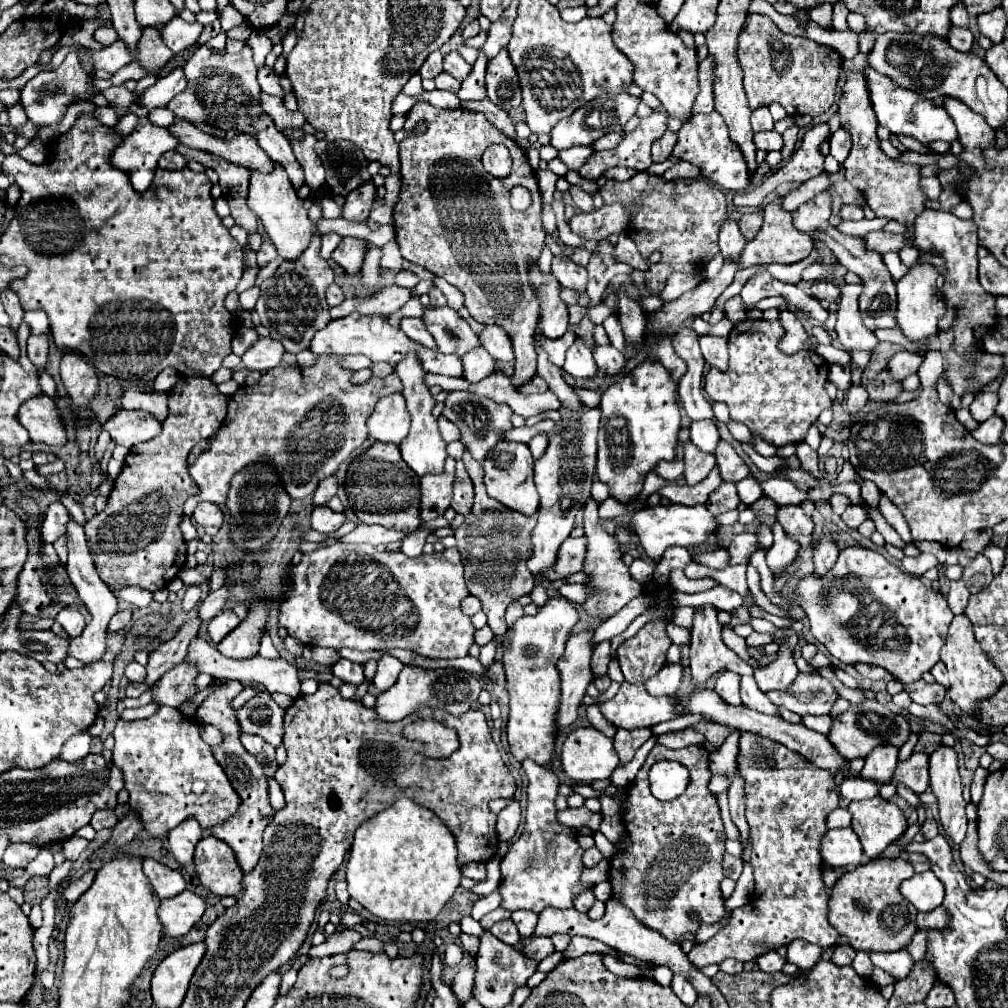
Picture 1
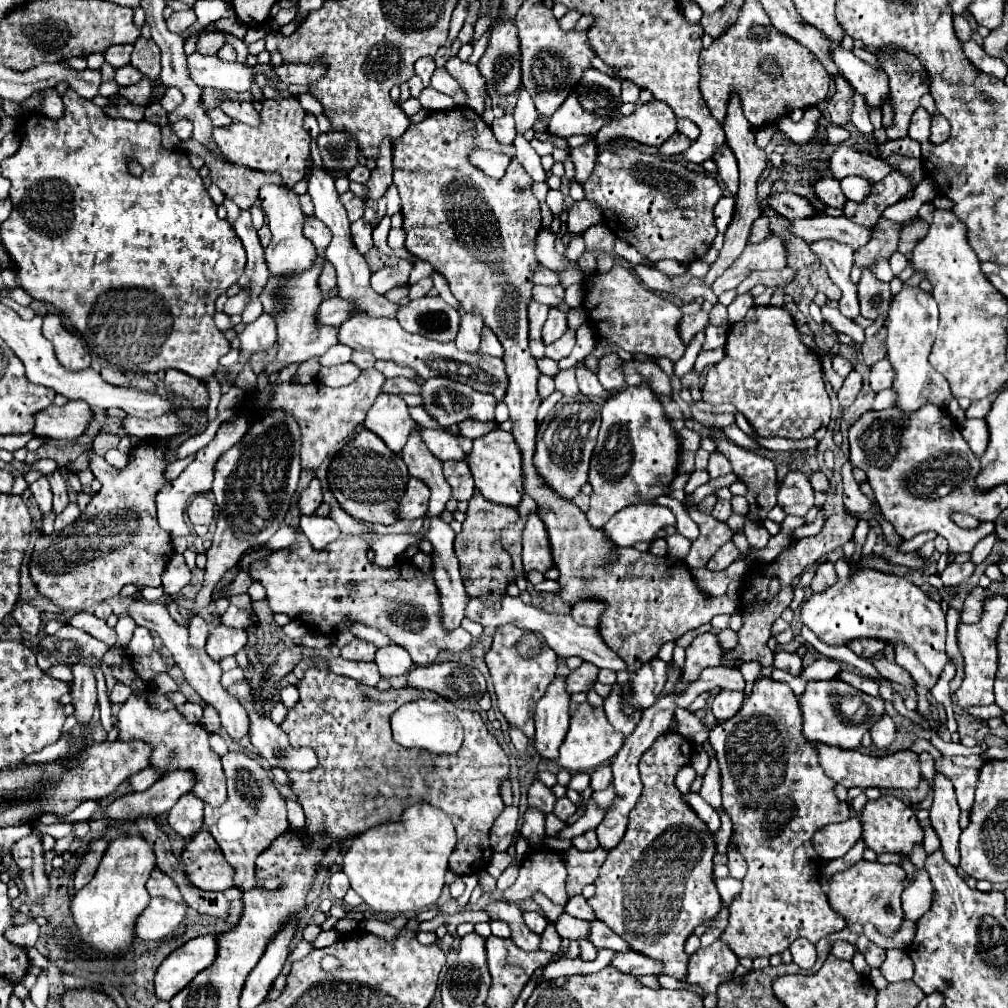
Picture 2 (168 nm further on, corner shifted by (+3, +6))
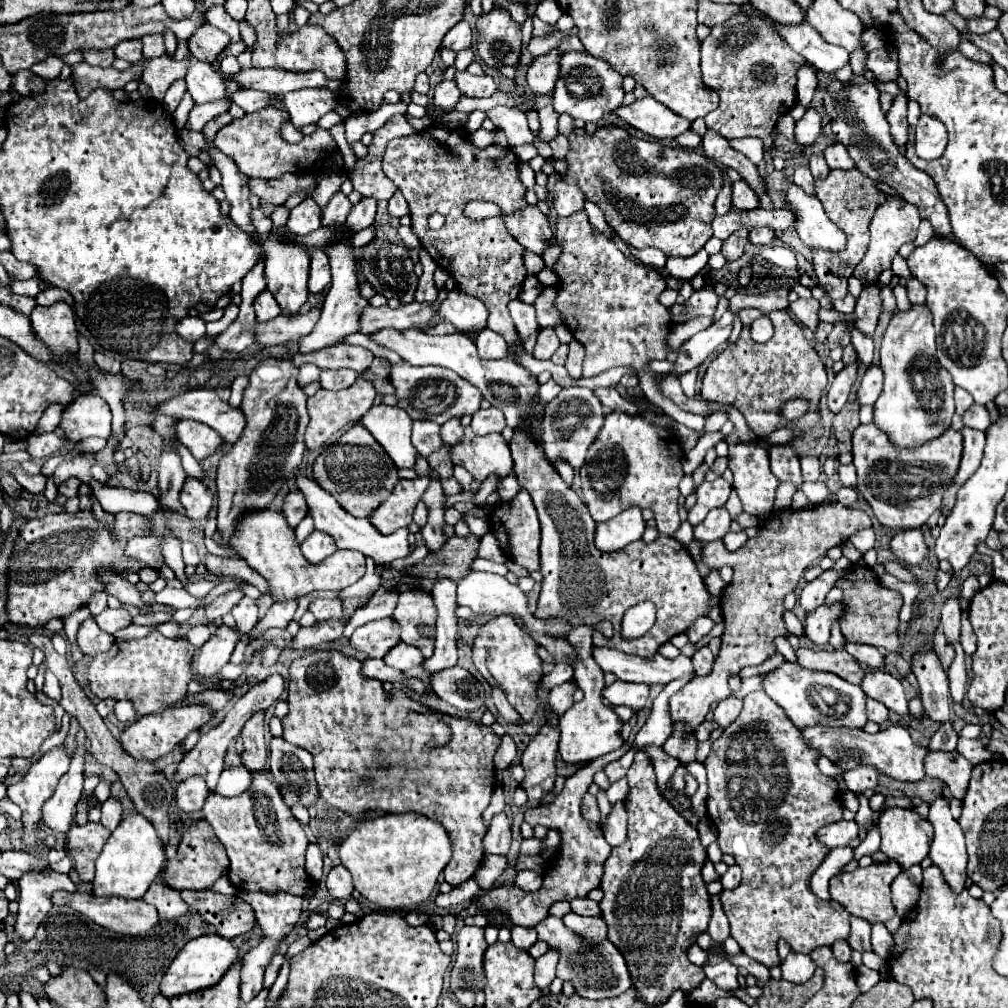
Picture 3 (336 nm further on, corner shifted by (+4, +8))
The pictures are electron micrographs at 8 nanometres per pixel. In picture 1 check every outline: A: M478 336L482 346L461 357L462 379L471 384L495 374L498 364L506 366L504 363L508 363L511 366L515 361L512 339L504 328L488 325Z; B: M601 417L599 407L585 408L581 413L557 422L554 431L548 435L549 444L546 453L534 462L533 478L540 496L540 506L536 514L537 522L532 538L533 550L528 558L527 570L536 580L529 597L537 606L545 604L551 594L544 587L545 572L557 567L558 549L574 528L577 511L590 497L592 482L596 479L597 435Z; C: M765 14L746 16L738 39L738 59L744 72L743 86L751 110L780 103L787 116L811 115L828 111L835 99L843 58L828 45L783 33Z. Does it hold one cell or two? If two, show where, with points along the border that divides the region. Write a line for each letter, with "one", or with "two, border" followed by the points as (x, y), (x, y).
A: two, border (482, 345), (489, 354), (498, 363)
B: one
C: one

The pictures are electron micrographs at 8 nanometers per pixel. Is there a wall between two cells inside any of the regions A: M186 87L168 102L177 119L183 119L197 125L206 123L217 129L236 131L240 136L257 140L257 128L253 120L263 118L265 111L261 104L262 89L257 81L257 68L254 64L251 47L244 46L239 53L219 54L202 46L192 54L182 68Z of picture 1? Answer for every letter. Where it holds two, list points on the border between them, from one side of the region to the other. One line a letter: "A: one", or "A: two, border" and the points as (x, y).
A: one

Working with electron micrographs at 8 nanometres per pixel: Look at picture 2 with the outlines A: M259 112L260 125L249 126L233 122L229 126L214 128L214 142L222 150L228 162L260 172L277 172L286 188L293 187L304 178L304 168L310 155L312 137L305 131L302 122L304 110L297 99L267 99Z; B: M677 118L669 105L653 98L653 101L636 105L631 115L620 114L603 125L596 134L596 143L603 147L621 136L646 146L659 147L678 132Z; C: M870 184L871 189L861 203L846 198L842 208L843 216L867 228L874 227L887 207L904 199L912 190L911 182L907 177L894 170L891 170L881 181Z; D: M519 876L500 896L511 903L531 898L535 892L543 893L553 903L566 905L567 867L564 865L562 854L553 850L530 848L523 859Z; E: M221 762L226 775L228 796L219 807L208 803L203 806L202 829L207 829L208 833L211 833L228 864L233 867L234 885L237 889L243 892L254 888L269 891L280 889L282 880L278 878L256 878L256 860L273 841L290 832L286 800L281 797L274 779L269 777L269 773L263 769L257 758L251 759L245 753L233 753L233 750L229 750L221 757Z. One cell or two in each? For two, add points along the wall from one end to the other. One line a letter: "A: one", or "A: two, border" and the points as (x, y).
A: one
B: one
C: one
D: one
E: one

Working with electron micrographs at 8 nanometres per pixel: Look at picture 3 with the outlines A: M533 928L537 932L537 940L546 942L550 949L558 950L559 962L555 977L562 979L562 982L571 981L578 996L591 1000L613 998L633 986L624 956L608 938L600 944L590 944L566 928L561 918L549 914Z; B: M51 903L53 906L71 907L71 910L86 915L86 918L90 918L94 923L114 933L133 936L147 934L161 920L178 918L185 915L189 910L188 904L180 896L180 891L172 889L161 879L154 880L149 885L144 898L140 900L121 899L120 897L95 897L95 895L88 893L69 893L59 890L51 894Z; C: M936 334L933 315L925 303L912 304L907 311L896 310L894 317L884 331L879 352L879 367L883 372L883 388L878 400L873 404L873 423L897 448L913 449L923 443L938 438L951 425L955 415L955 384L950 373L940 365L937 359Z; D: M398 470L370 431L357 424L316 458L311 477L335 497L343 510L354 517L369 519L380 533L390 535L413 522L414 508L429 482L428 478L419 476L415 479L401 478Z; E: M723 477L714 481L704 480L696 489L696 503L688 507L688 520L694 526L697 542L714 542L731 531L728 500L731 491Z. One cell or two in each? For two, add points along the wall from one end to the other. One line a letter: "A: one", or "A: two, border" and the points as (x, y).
A: one
B: two, border (142, 899), (157, 911), (157, 915), (161, 919)
C: one
D: two, border (401, 478), (388, 496), (370, 514), (369, 518)
E: two, border (727, 505), (714, 507), (694, 526)

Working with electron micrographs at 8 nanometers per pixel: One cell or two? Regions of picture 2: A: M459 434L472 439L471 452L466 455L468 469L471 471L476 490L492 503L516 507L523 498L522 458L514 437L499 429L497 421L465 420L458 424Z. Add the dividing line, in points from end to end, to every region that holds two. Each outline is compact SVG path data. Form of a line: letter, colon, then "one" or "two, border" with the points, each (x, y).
A: two, border (498, 427), (485, 434), (472, 440)

